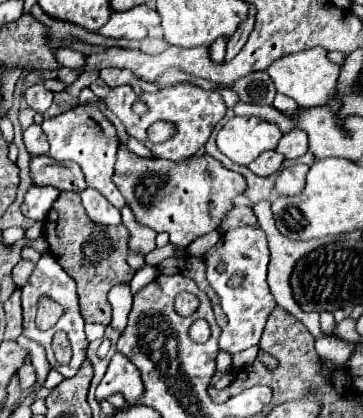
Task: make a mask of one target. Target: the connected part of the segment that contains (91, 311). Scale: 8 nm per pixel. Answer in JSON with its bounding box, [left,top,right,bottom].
[43,192,135,326]

